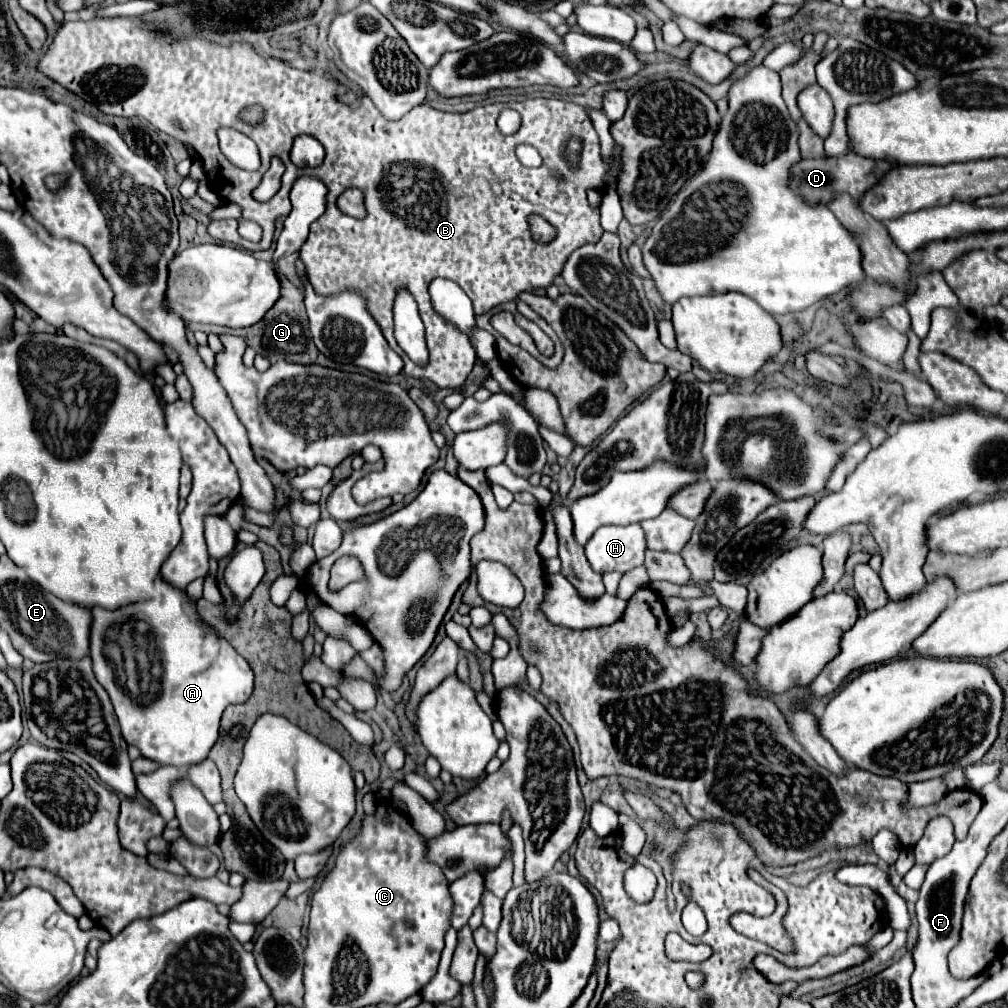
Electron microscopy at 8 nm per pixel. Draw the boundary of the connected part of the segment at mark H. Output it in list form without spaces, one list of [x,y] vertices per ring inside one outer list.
[[[639,524],[601,526],[585,546],[585,556],[591,568],[599,574],[629,572],[643,564],[645,534]]]

